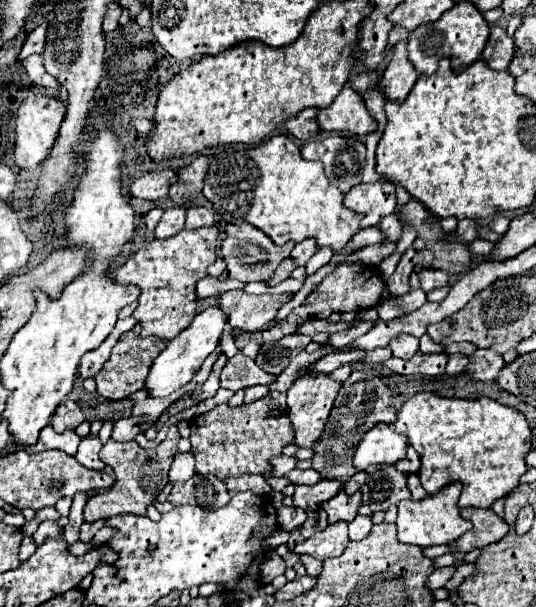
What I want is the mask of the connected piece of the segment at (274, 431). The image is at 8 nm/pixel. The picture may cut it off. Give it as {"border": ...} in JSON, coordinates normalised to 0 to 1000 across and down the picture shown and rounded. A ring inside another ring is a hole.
{"border":[[[502,646],[496,652],[476,661],[483,684],[472,671],[450,667],[450,671],[427,671],[427,667],[401,667],[394,677],[364,687],[353,694],[356,700],[356,746],[364,750],[364,773],[375,783],[401,783],[412,792],[435,783],[453,783],[453,779],[483,779],[502,786],[506,783],[506,766],[502,756],[513,750],[524,750],[524,740],[539,730],[547,730],[547,707],[543,694],[535,687],[534,647],[528,647],[532,674],[528,680],[513,677],[513,684],[502,684],[502,671],[494,674],[491,667],[498,664],[521,664],[524,646]]]}

